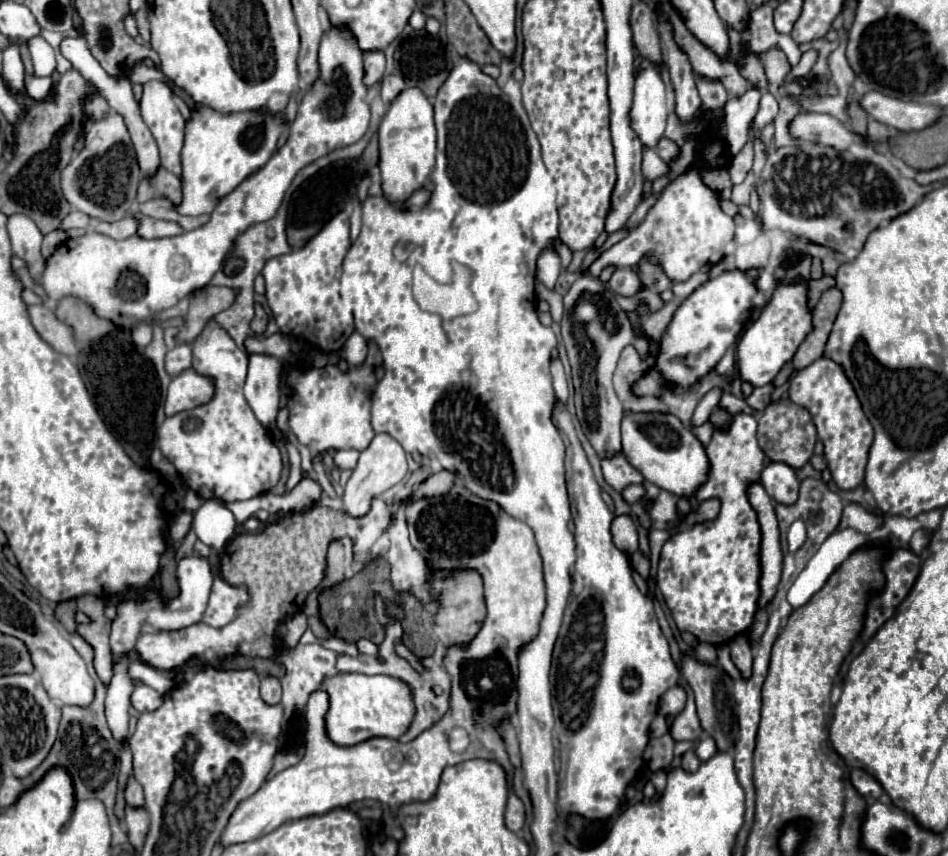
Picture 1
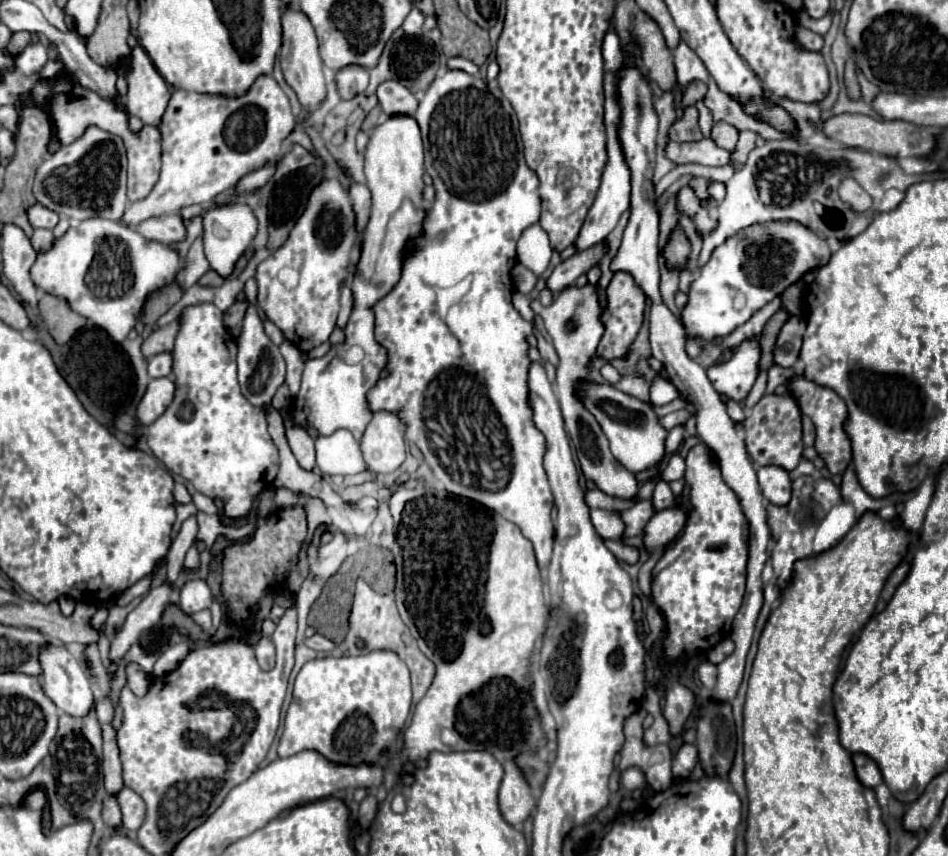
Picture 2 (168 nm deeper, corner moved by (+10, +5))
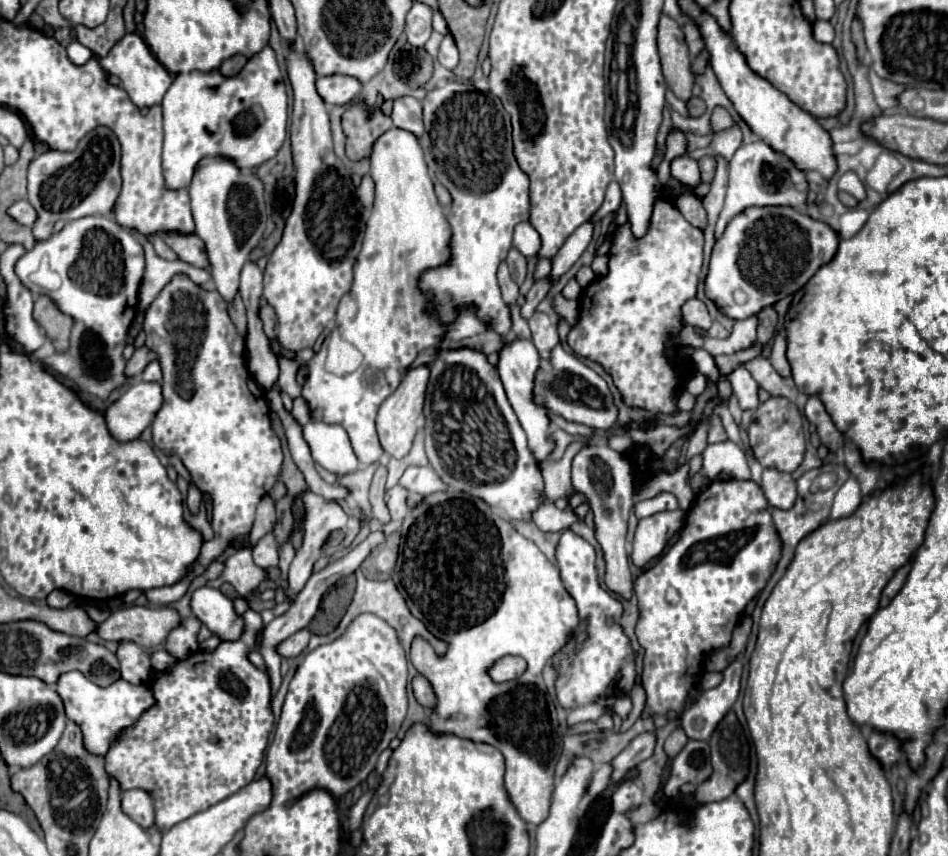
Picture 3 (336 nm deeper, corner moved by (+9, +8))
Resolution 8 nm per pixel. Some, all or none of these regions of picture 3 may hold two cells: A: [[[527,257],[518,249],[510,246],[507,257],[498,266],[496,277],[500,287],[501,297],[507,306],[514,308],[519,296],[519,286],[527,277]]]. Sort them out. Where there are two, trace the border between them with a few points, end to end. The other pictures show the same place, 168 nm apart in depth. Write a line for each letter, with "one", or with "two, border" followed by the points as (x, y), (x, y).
A: two, border (504, 260), (510, 277), (519, 285)

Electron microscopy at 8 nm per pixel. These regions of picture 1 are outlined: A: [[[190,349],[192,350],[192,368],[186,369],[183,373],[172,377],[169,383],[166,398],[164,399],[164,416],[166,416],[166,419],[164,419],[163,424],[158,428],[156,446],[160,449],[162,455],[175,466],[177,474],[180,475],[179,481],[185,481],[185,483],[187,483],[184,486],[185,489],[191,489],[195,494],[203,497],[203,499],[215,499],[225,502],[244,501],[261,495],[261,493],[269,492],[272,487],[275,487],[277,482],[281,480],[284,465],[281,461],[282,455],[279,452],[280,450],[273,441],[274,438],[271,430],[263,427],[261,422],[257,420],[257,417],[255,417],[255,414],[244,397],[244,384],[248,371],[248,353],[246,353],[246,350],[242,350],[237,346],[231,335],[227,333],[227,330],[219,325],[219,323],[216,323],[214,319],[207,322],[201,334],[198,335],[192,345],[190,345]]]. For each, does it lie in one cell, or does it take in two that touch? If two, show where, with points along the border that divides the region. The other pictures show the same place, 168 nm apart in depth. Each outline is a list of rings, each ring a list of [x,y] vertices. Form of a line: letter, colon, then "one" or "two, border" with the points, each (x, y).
A: two, border (192, 369), (213, 380), (211, 397), (199, 406), (166, 417)

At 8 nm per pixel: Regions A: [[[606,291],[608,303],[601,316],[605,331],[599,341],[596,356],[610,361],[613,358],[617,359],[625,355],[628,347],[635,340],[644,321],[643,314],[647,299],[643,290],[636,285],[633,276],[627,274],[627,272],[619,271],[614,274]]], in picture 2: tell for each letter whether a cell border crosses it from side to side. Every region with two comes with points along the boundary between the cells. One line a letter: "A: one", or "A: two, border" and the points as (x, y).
A: one

